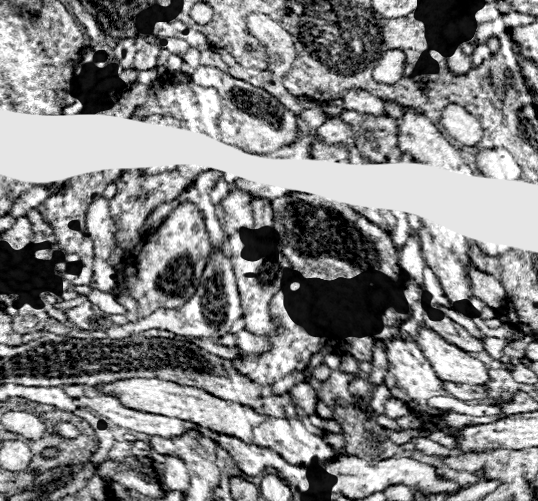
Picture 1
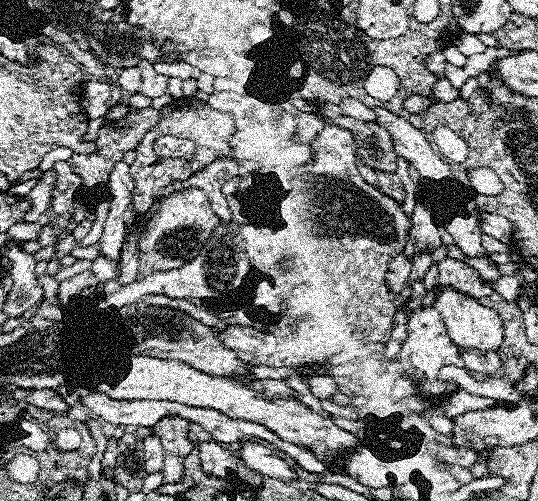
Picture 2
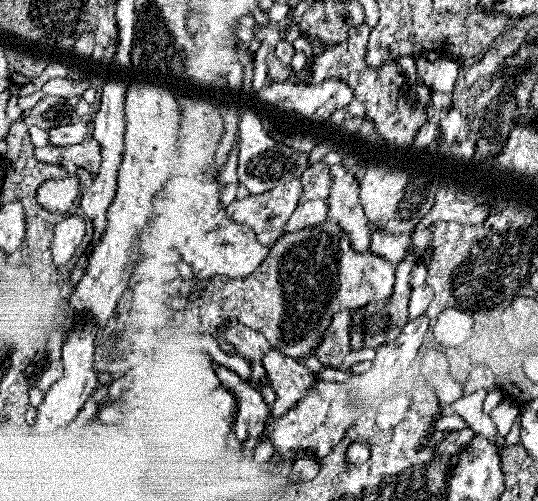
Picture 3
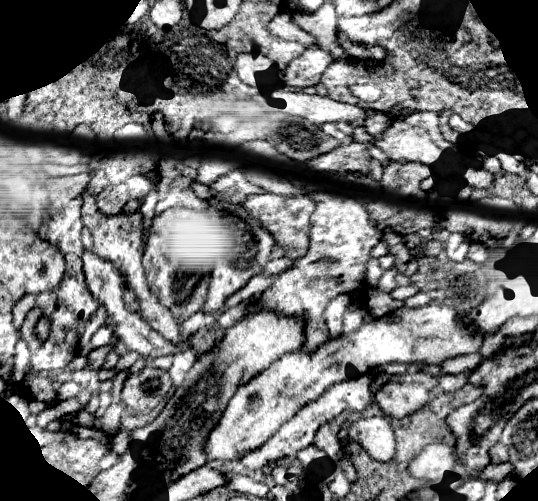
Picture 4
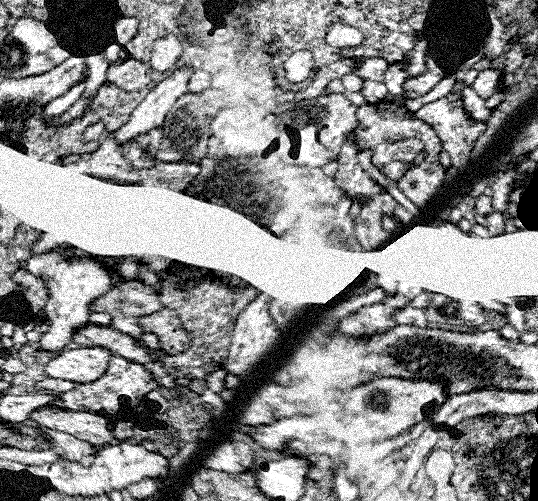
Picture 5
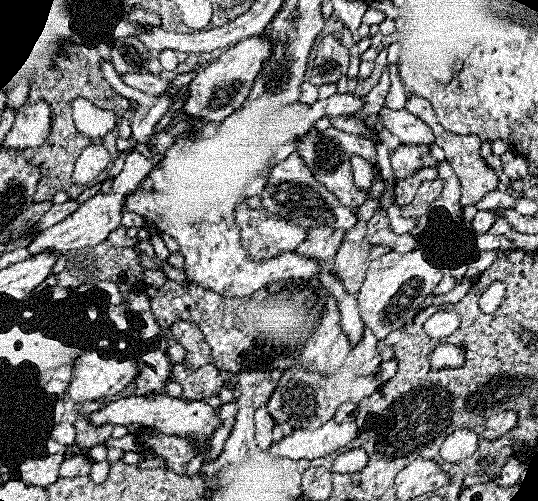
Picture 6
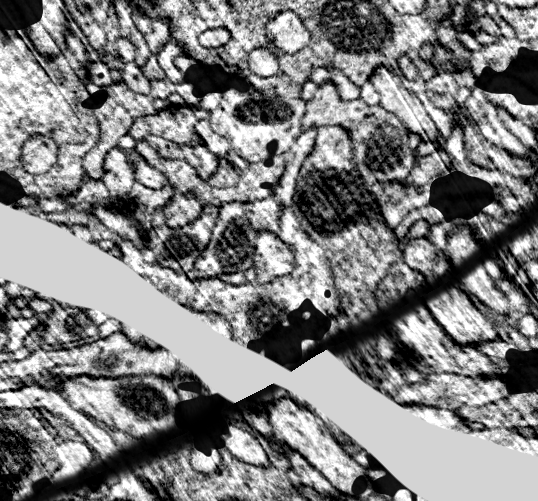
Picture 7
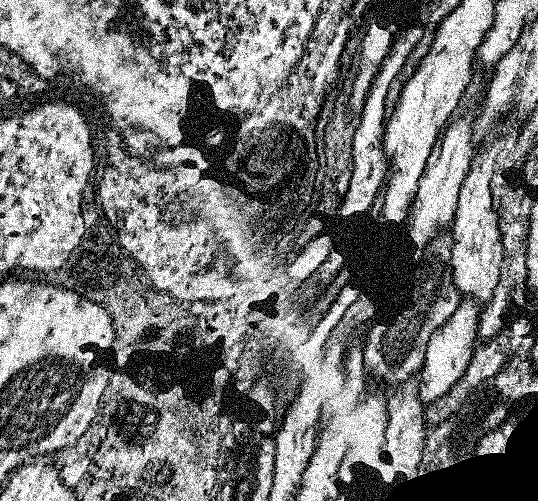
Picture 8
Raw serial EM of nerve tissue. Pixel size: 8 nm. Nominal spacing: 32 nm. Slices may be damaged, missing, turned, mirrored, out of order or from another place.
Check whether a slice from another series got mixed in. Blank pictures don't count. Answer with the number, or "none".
8

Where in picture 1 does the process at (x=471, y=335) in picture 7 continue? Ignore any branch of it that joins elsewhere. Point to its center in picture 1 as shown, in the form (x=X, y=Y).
(x=455, y=366)

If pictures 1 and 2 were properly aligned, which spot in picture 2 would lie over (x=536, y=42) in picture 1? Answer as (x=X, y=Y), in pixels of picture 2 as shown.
(x=526, y=73)

